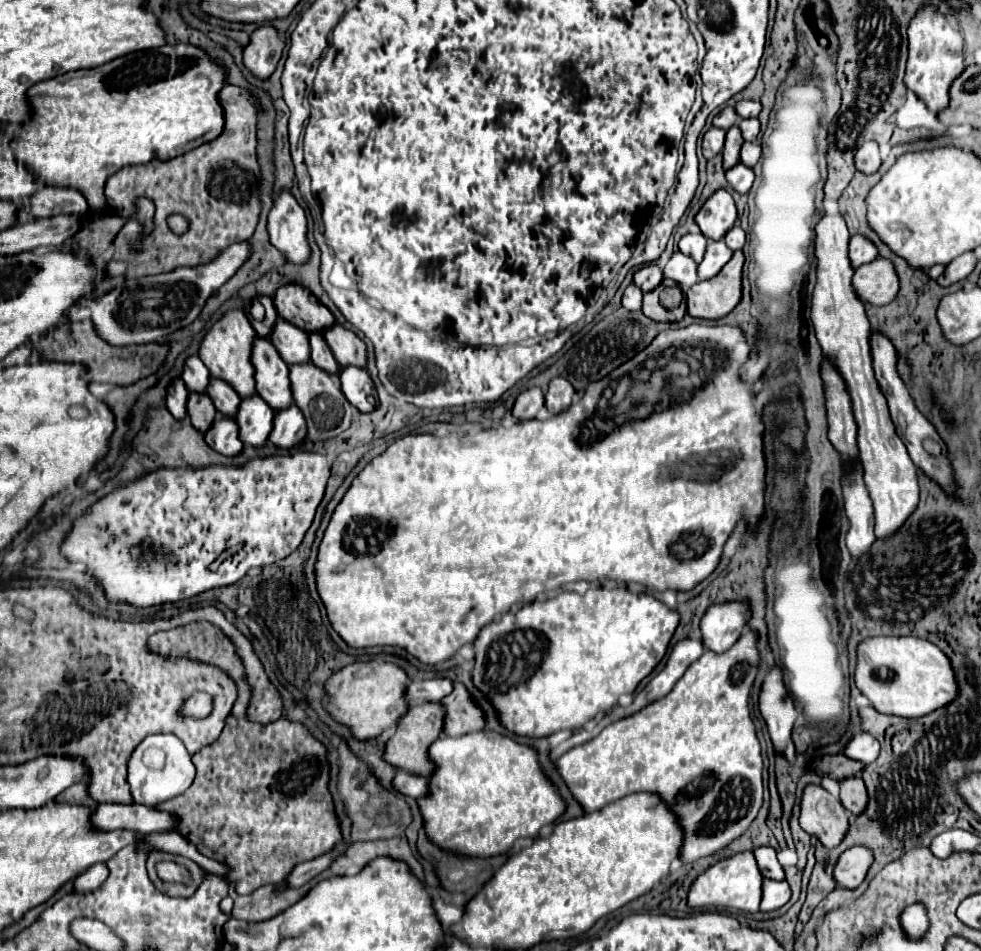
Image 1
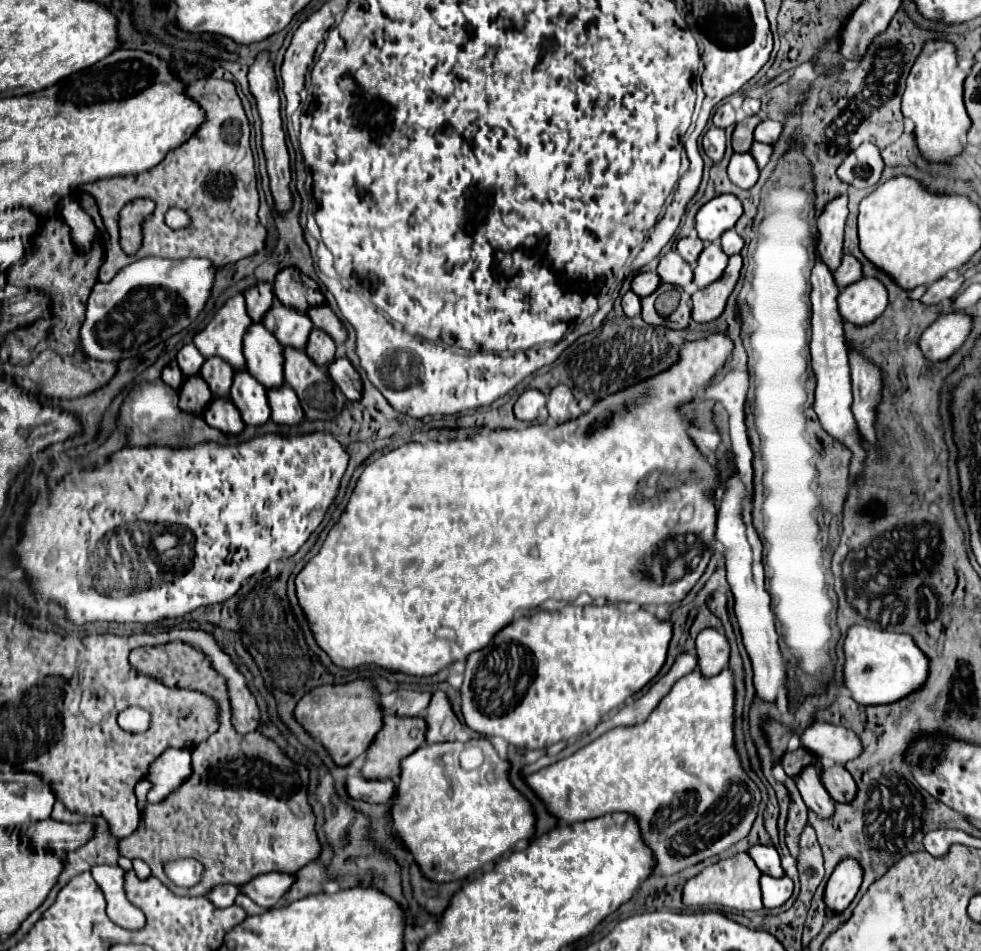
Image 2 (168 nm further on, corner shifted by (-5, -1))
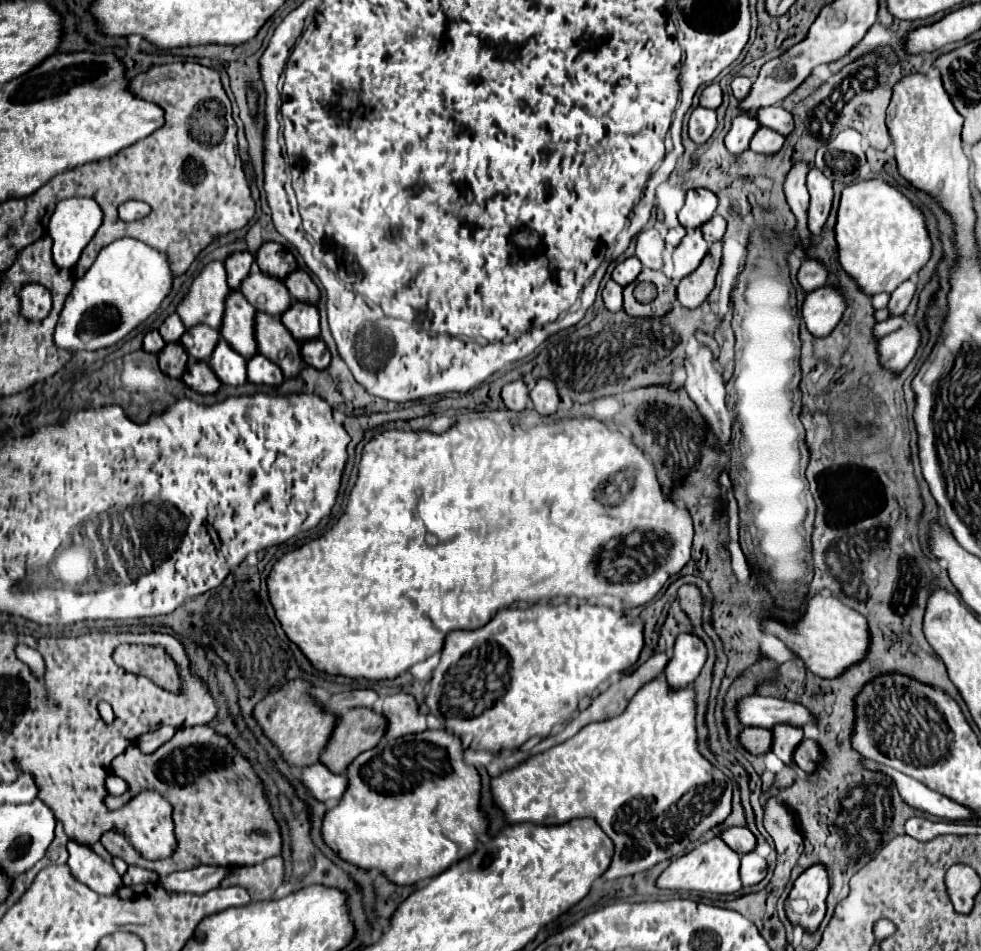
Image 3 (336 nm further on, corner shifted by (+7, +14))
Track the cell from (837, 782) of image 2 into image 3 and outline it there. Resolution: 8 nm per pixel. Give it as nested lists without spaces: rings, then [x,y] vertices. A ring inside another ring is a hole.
[[[804,738],[802,744],[798,744],[798,748],[794,750],[794,764],[804,772],[812,774],[820,760],[822,760],[822,752],[820,752],[816,740]]]

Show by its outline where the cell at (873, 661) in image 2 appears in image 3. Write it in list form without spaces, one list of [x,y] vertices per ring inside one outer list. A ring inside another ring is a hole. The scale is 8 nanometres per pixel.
[[[814,594],[804,608],[804,614],[794,622],[794,626],[786,626],[778,618],[764,618],[762,620],[764,632],[780,638],[790,652],[804,662],[804,666],[820,678],[836,678],[848,666],[856,664],[866,656],[868,648],[868,624],[862,614],[848,608],[842,600],[834,596]]]

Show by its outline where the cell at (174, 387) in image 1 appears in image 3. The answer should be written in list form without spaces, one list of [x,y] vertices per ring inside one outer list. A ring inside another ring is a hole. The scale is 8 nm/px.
[[[152,330],[144,336],[144,350],[146,352],[160,352],[166,346],[166,342],[162,340],[162,336],[158,334],[158,330]]]

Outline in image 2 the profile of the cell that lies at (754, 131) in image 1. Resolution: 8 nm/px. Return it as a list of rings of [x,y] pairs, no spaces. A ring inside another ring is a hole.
[[[766,119],[754,129],[754,139],[760,143],[774,143],[780,133],[782,133],[782,123]]]

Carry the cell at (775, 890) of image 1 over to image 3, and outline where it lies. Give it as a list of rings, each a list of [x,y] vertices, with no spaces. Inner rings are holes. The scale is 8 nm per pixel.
[[[748,852],[740,856],[740,880],[742,886],[758,884],[766,874],[766,860],[760,858],[756,852]]]

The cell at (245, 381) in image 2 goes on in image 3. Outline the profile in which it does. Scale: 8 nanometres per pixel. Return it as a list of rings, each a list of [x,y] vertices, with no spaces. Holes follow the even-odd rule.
[[[222,338],[212,352],[210,366],[224,384],[240,386],[246,382],[246,360],[238,352],[234,352],[234,348],[230,348],[230,344],[226,344],[226,340]]]

